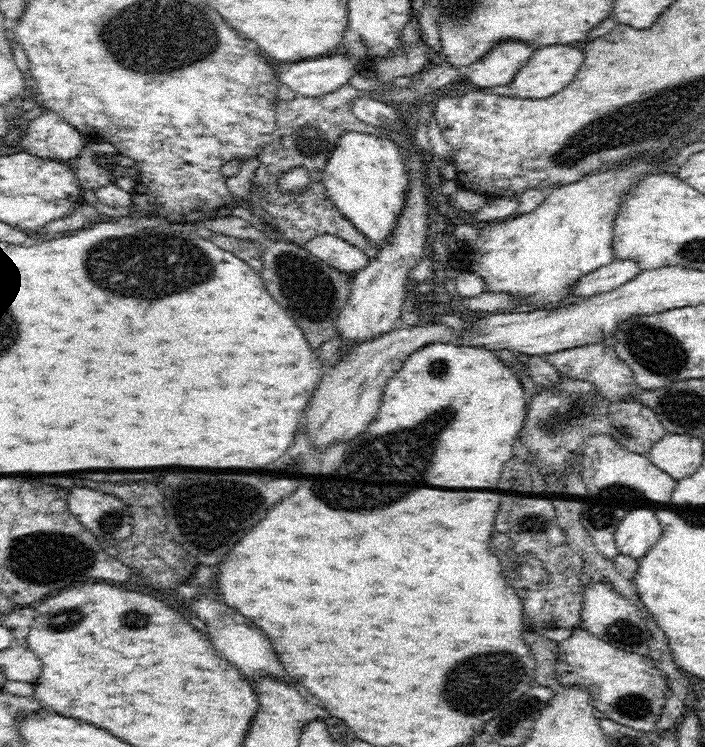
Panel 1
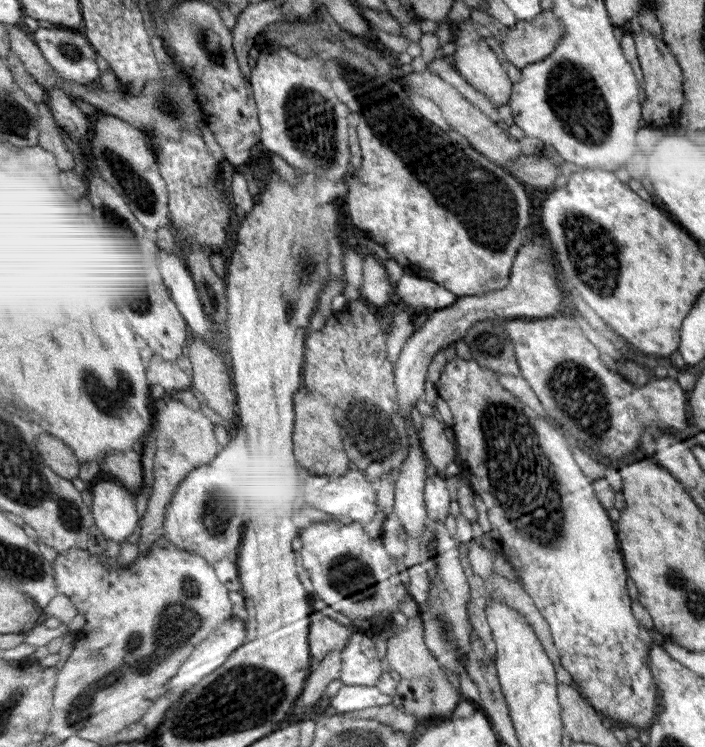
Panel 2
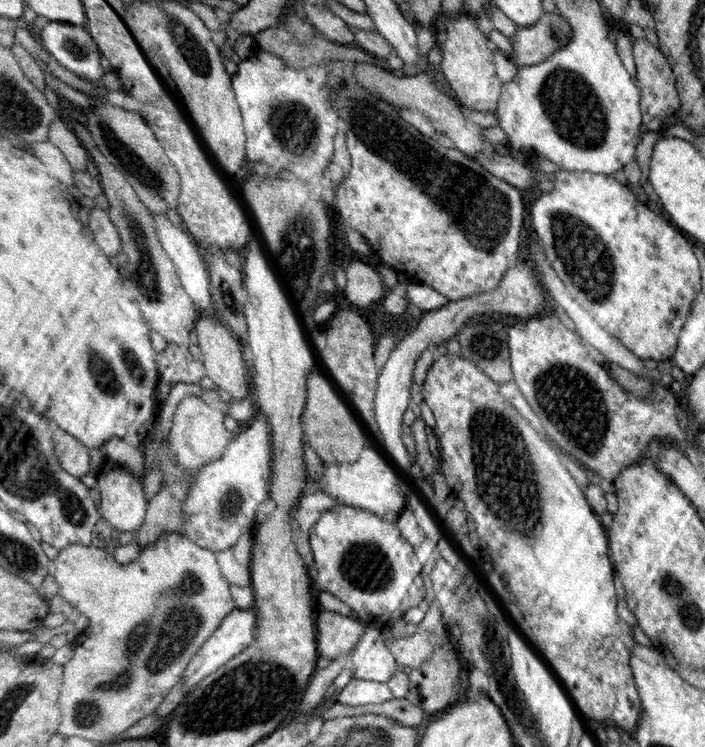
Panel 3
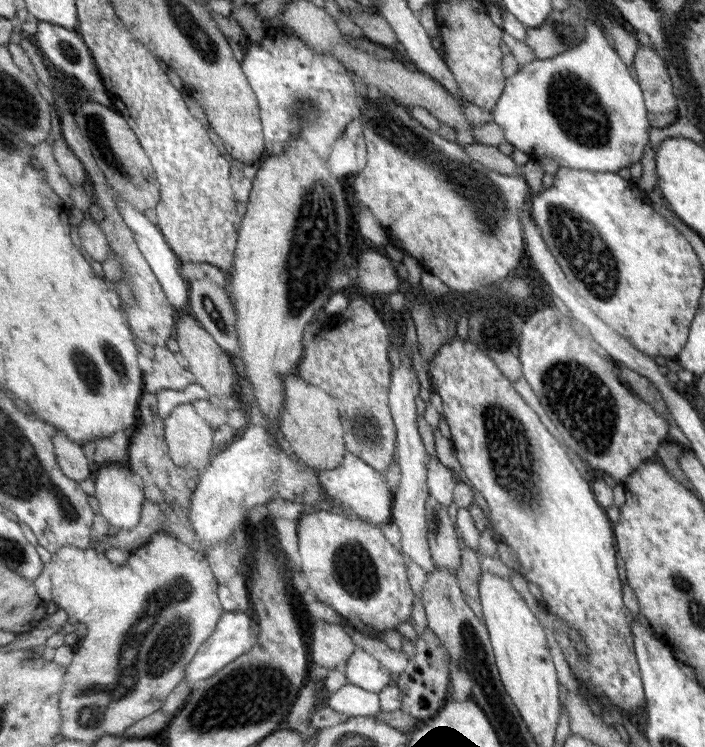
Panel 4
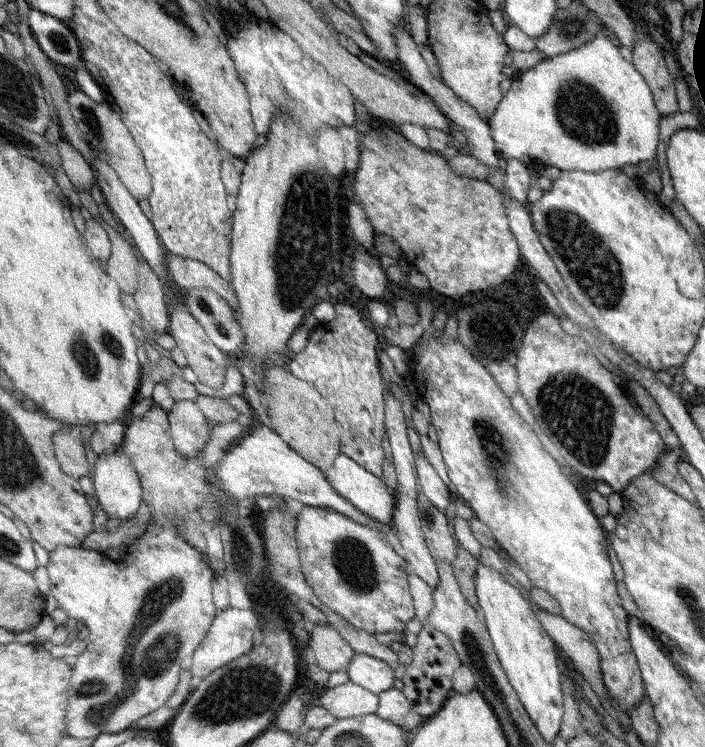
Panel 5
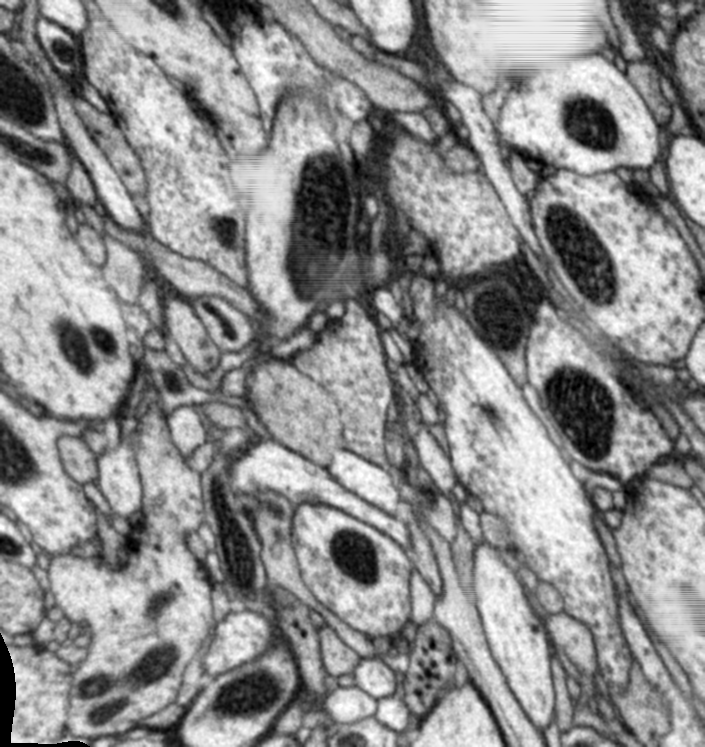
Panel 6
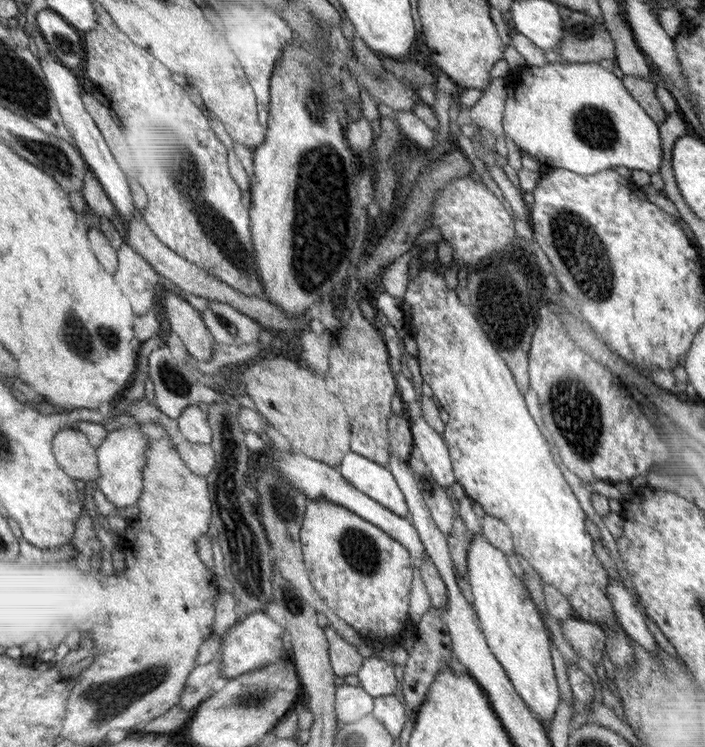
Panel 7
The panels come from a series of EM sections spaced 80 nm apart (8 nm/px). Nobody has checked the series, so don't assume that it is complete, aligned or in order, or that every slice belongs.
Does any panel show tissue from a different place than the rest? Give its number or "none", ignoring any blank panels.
1

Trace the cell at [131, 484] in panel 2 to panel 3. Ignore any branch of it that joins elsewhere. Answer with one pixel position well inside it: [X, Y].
[128, 452]

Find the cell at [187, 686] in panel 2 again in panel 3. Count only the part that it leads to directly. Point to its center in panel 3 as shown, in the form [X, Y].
[238, 631]

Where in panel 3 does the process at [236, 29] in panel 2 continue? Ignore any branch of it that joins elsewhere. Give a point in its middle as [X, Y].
[267, 5]

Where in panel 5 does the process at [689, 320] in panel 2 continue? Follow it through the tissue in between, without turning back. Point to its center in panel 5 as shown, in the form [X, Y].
[702, 368]

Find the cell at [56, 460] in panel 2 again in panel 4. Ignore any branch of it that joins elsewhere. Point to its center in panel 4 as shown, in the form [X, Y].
[70, 454]

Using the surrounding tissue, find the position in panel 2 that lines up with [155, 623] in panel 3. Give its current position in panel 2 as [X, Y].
[151, 626]

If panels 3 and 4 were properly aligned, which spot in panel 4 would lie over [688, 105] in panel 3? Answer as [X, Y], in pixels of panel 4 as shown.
[690, 104]

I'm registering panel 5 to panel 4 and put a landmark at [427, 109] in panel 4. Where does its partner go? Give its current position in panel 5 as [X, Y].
[422, 122]

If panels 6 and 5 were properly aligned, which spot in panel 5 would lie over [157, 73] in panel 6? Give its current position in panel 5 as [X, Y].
[149, 64]

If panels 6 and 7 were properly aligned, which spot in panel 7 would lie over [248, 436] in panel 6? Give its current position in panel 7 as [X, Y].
[259, 437]

